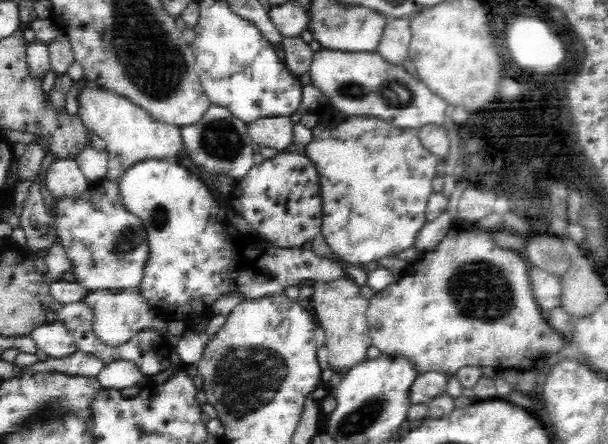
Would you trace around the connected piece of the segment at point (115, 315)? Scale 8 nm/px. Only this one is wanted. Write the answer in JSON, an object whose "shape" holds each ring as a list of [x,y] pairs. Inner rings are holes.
{"shape":[[[94,290],[85,296],[84,301],[93,309],[93,331],[95,331],[95,335],[109,347],[125,345],[140,330],[153,329],[164,336],[168,332],[168,321],[161,318],[157,310],[151,307],[137,290]]]}

